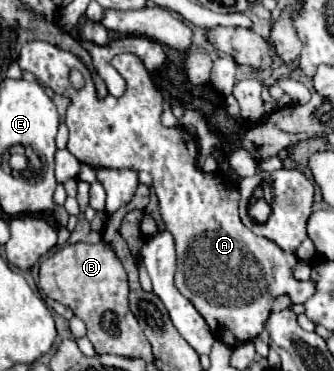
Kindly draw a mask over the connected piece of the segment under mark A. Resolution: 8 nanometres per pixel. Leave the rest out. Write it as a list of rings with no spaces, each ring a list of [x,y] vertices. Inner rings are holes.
[[[27,43],[19,51],[17,63],[23,71],[33,73],[39,83],[51,85],[55,93],[71,99],[65,115],[69,127],[67,149],[79,163],[147,171],[153,177],[161,219],[177,247],[175,287],[197,307],[211,333],[221,343],[237,347],[255,339],[271,313],[271,297],[285,293],[293,303],[305,303],[313,295],[313,281],[295,281],[291,275],[297,257],[285,253],[273,245],[273,241],[257,237],[241,223],[237,185],[219,173],[205,173],[199,169],[197,137],[181,127],[163,127],[161,111],[165,97],[155,89],[149,71],[135,55],[123,53],[112,58],[110,63],[125,79],[127,89],[121,97],[109,95],[103,99],[97,97],[91,71],[75,55],[51,43]],[[71,69],[83,73],[85,85],[81,89],[73,89],[69,81]],[[263,273],[267,285],[264,294]]]

